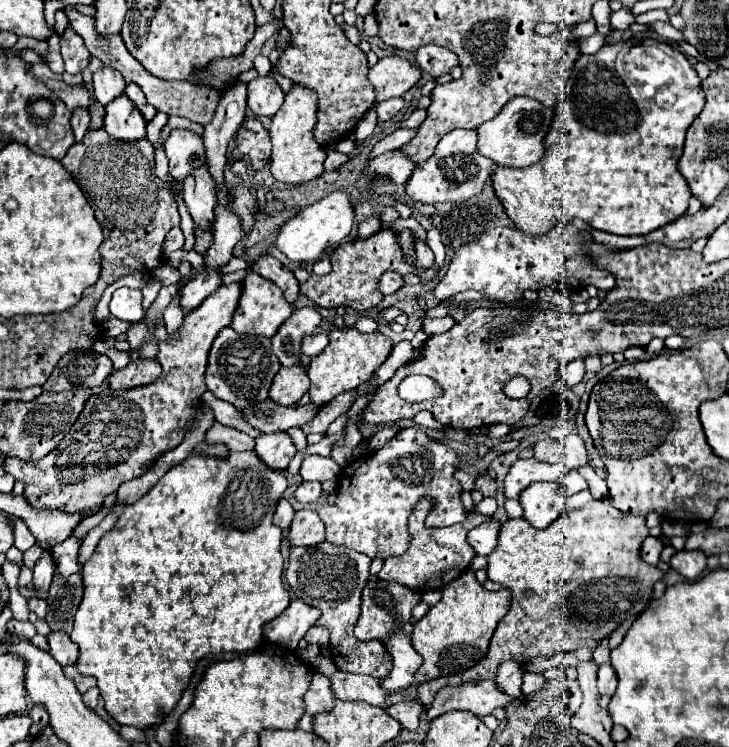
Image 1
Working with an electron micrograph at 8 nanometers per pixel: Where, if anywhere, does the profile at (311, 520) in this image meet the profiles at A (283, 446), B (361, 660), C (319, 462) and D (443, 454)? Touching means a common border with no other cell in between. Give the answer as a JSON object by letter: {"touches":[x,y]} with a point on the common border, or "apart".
{"A":"apart","B":{"touches":[308,546]},"C":"apart","D":{"touches":[322,522]}}

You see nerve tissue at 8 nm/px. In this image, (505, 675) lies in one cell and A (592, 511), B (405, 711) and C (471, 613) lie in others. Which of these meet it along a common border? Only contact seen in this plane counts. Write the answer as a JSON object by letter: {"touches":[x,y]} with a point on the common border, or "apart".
{"A":{"touches":[503,662]},"B":"apart","C":"apart"}

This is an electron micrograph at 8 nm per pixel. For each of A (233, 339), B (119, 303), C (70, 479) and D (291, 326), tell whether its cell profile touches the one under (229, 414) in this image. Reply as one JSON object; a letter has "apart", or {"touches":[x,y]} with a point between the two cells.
{"A":{"touches":[224,400]},"B":"apart","C":{"touches":[202,395]},"D":"apart"}

